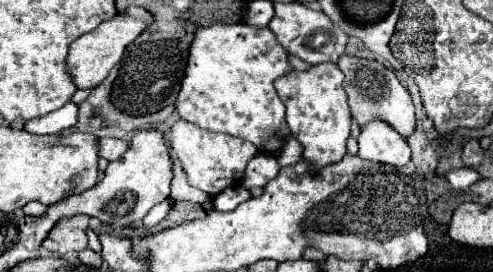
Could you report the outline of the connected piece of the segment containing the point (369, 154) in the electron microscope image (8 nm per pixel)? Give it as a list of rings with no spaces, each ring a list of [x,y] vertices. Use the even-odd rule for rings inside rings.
[[[373,120],[373,124],[365,126],[357,138],[359,156],[365,160],[391,164],[395,168],[403,168],[411,160],[411,148],[405,138],[397,136],[389,124],[381,124]]]

